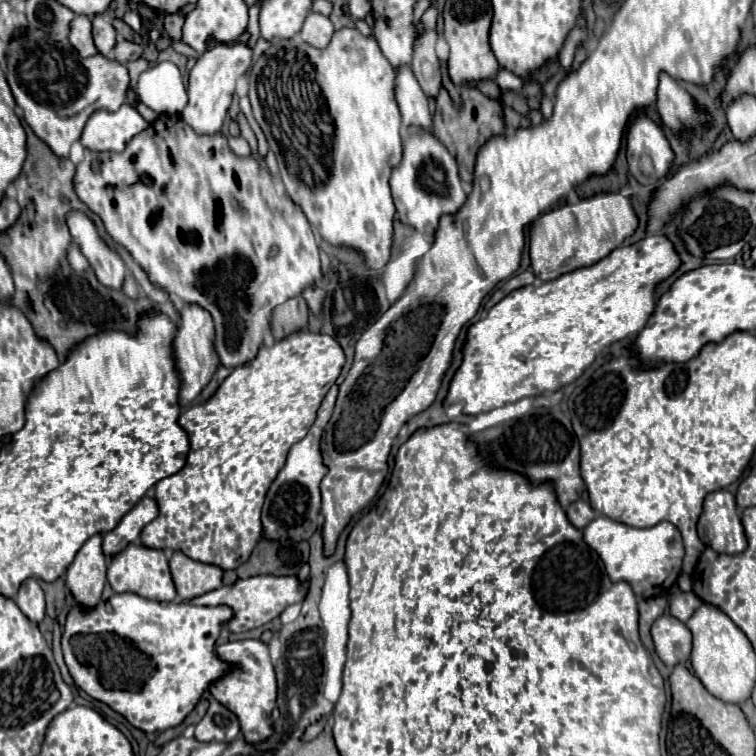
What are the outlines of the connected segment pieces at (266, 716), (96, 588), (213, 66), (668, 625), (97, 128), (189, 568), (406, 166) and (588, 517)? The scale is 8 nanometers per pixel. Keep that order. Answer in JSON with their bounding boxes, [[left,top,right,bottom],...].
[[209,640,277,744],[65,536,107,610],[181,34,251,136],[651,614,691,668],[81,104,149,152],[169,552,223,600],[389,128,467,242],[565,500,595,528]]

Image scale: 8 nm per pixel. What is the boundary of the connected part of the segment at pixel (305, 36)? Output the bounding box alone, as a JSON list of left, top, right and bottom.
[301,12,333,48]

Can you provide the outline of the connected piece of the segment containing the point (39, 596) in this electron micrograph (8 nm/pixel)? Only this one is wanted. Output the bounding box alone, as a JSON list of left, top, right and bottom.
[15,580,45,624]

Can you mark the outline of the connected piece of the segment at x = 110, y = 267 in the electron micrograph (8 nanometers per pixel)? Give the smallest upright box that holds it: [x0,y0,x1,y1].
[67,212,125,288]

